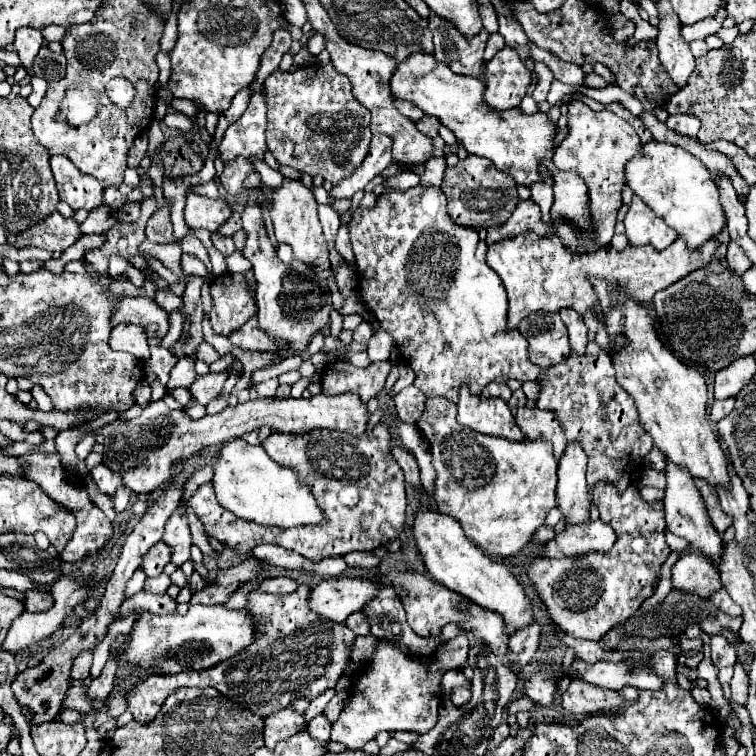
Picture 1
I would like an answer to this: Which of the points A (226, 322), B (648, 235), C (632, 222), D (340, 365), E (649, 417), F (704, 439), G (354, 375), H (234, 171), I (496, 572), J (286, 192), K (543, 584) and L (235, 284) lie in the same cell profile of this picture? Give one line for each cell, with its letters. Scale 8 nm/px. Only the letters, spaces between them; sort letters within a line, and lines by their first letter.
A L
B C
D G
E F
H
I
J
K

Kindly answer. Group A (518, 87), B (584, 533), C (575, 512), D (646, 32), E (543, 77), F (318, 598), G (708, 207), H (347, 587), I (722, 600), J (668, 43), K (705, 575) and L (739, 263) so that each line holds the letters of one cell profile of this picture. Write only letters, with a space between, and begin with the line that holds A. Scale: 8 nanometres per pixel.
A
B
C
D
E
F H
G
I
J
K
L

